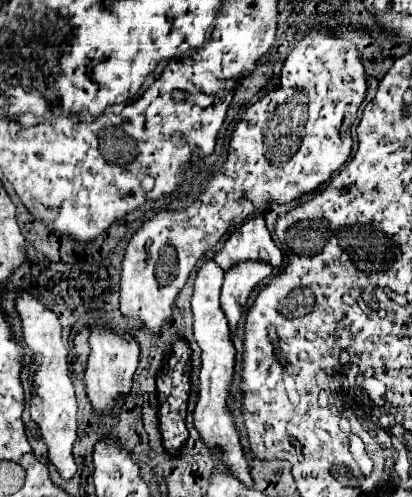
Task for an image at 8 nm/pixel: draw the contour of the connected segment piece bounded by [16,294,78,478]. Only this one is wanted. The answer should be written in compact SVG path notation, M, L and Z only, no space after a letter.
M20 294L16 298L16 310L22 316L24 344L32 352L34 370L34 396L40 400L30 400L30 416L38 424L42 438L48 446L50 462L60 470L62 478L72 478L76 472L76 462L72 456L72 444L76 440L76 396L68 368L68 350L62 342L62 326L52 310L40 304L30 294Z

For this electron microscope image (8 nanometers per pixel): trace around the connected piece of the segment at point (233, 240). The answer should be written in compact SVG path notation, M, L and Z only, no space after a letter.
M256 216L242 224L232 236L226 240L220 252L216 252L216 264L226 272L240 262L266 262L270 266L282 266L282 250L274 244L264 218Z

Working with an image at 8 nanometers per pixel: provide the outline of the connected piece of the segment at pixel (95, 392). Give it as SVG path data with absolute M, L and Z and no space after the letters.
M98 324L90 334L90 348L92 348L92 352L90 352L88 368L84 374L88 398L96 412L116 414L118 406L122 404L122 400L118 400L118 396L122 392L124 394L130 392L130 380L132 380L132 374L138 364L138 344L132 340L132 336L122 338L116 332L110 332Z

